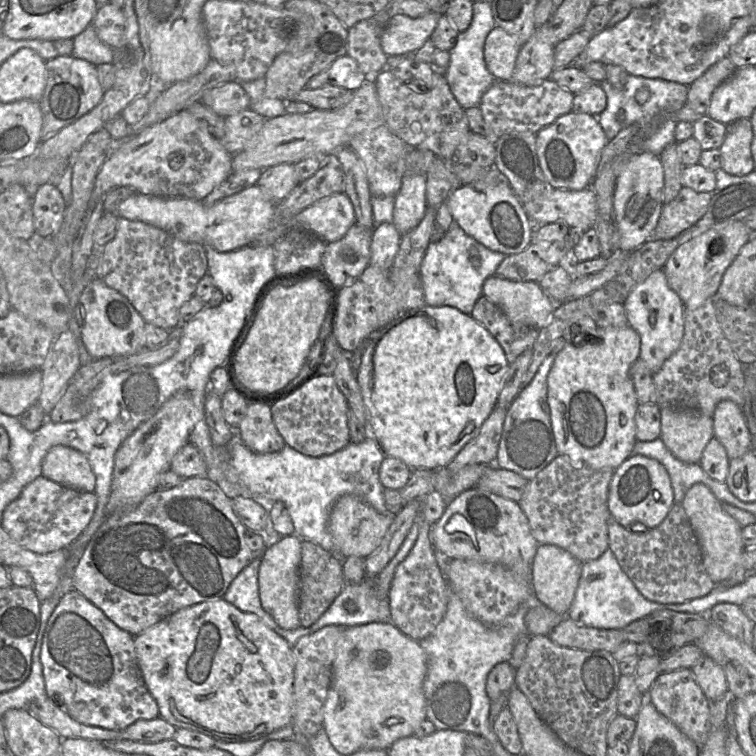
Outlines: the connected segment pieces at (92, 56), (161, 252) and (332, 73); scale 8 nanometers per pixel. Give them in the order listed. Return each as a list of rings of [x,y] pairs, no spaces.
[[[88,26],[80,34],[73,38],[74,47],[72,56],[86,60],[95,66],[111,63],[113,60],[113,48],[103,43],[93,26]]]
[[[119,217],[114,238],[102,247],[95,277],[125,296],[146,323],[171,330],[180,325],[180,308],[194,295],[198,282],[207,274],[207,267],[204,245],[184,242],[151,224]]]
[[[342,56],[335,60],[327,69],[313,76],[306,88],[317,89],[325,85],[343,87],[350,91],[357,90],[366,75],[360,70],[357,62],[350,56]]]

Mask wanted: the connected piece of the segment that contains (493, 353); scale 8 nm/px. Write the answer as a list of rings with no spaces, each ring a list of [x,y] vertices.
[[[423,305],[409,310],[387,324],[380,331],[371,334],[367,341],[367,347],[364,349],[360,366],[355,372],[355,376],[369,414],[372,437],[376,440],[385,456],[400,459],[412,470],[436,470],[446,466],[477,435],[481,425],[497,405],[497,398],[509,366],[501,346],[488,330],[470,315],[446,305]]]

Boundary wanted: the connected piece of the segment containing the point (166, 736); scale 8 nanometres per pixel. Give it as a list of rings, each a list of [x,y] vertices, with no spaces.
[[[163,718],[138,720],[121,731],[125,740],[141,743],[158,743],[173,739],[177,728]]]

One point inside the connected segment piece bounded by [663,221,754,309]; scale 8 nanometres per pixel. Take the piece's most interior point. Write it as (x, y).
(694, 271)

